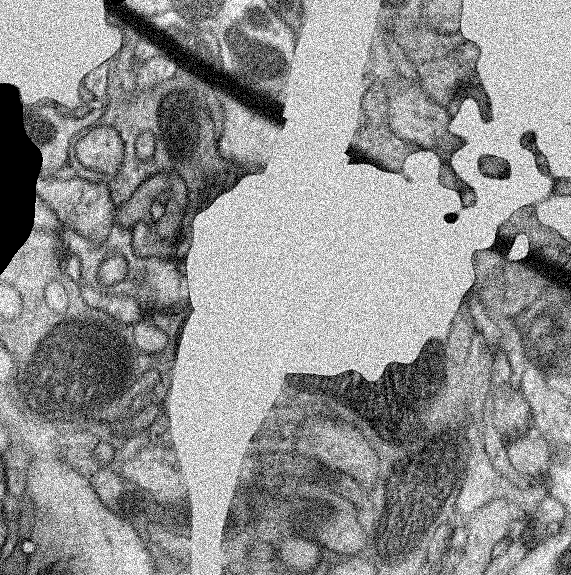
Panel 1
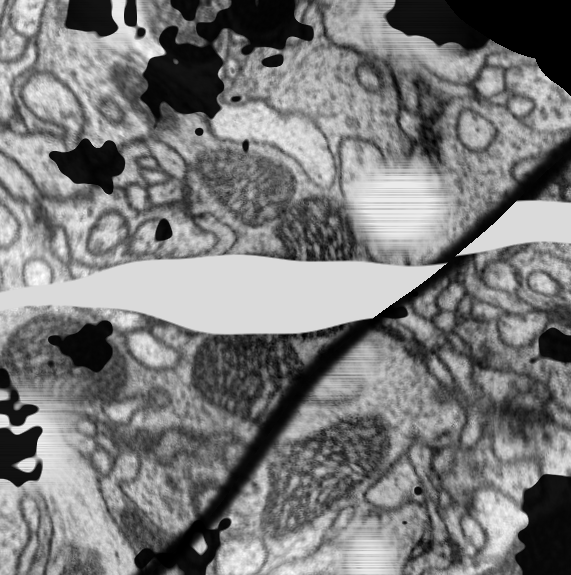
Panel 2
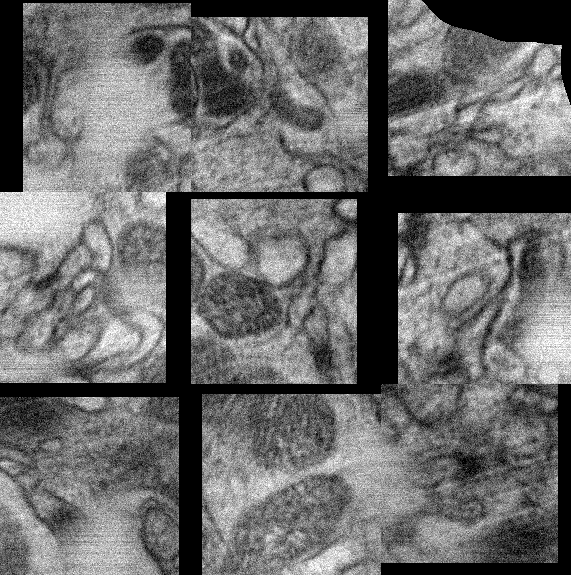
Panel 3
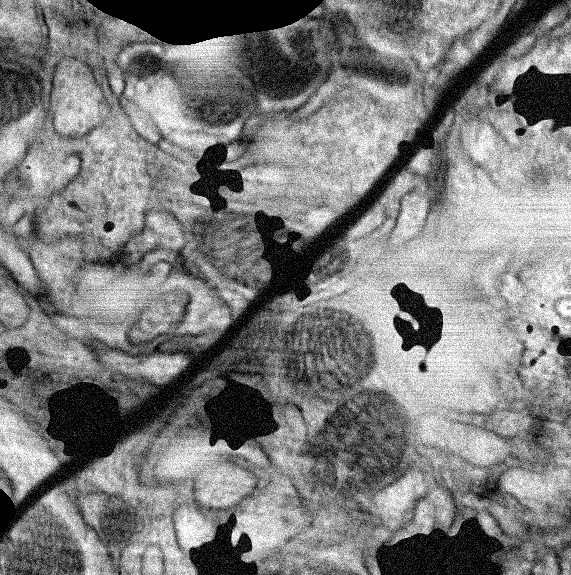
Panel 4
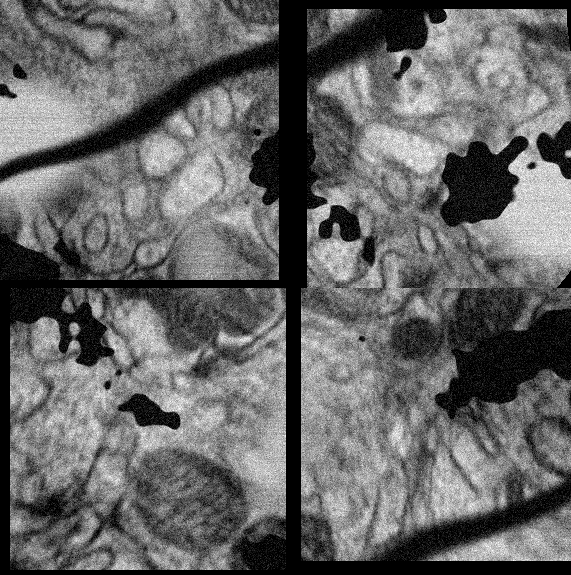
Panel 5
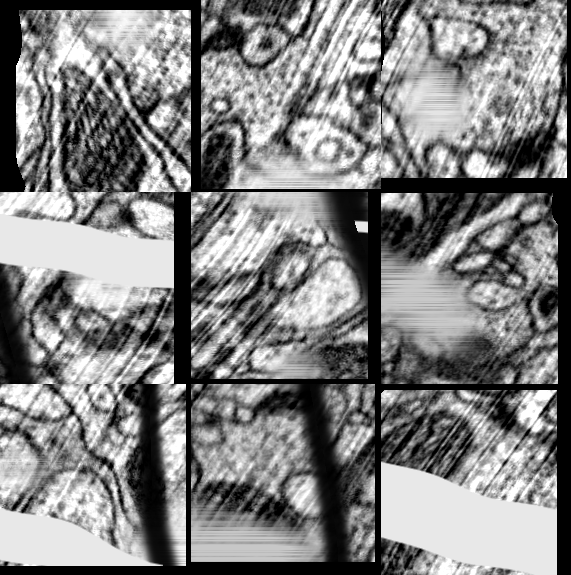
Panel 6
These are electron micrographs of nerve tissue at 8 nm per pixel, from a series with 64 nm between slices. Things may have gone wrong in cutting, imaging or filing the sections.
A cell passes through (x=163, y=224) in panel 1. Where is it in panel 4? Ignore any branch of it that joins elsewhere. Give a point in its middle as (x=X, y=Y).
(x=161, y=270)

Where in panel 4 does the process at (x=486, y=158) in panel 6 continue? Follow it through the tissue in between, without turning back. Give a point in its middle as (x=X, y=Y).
(x=93, y=276)

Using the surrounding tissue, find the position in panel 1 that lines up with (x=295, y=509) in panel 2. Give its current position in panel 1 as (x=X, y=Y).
(x=401, y=531)

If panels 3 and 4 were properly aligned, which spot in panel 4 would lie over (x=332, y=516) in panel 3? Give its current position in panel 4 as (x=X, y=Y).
(x=395, y=438)

